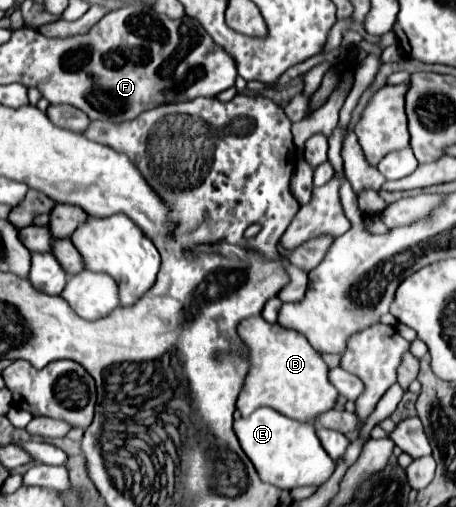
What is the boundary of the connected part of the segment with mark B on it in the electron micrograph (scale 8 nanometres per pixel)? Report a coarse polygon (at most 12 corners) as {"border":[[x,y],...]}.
{"border":[[238,324],[250,362],[236,408],[314,422],[336,404],[302,334]]}

